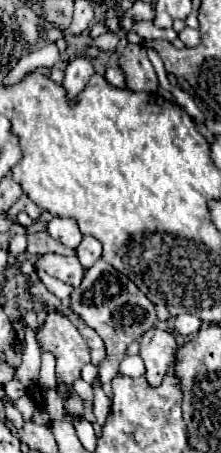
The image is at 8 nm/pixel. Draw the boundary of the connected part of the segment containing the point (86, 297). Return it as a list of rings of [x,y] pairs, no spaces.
[[[97,260],[89,270],[85,270],[83,282],[71,292],[71,308],[103,338],[107,346],[107,358],[99,364],[97,370],[103,382],[103,390],[111,398],[111,378],[119,372],[119,362],[125,358],[127,346],[133,340],[139,340],[157,322],[155,306],[135,284],[131,284],[125,274],[117,272],[105,260]]]

